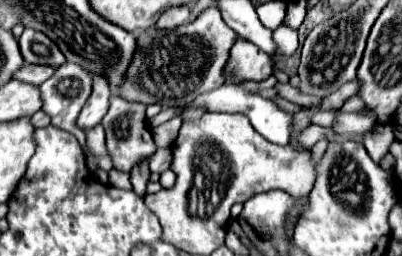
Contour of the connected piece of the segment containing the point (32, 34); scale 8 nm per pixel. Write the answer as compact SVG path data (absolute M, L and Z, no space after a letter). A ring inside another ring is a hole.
M26 28L18 40L20 54L26 64L42 64L58 68L66 62L64 54L58 50L58 46L44 36L42 32L36 32L32 28Z

